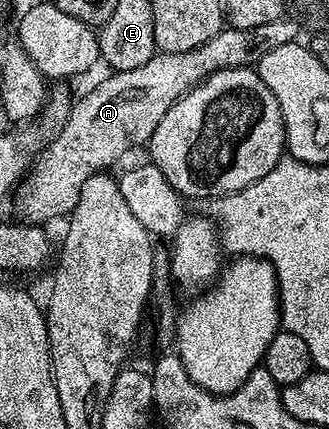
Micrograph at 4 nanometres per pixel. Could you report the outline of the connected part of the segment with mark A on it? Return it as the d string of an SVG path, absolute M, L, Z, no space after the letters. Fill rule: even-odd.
M290 18L267 22L263 26L251 26L251 30L222 27L215 38L195 46L186 52L158 51L143 66L135 70L123 70L109 74L86 96L76 97L70 107L69 117L62 128L56 129L53 141L45 148L45 153L37 160L37 165L28 169L27 175L17 184L17 212L22 221L38 226L44 220L68 217L79 202L79 190L83 182L97 172L112 169L112 164L120 156L128 154L132 148L148 145L151 134L163 114L175 106L183 94L195 85L201 84L211 74L228 68L253 68L270 50L287 46L298 39L301 28Z

